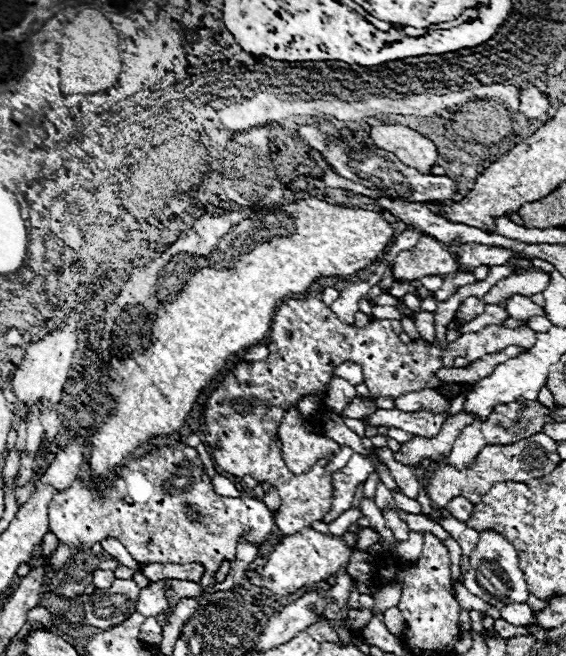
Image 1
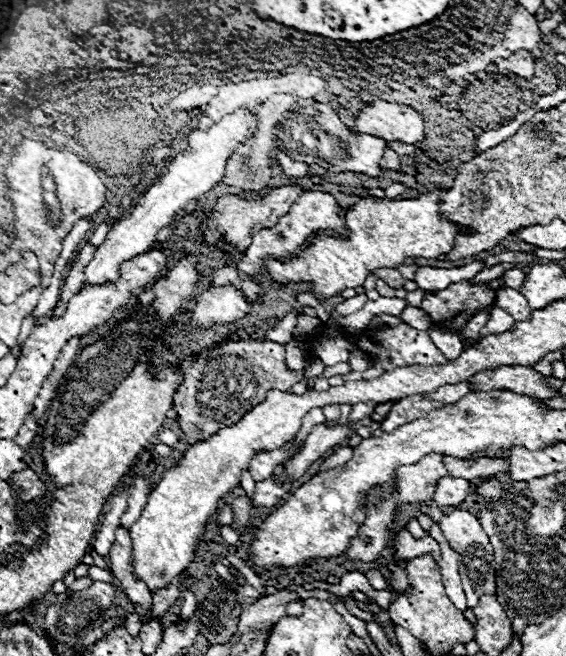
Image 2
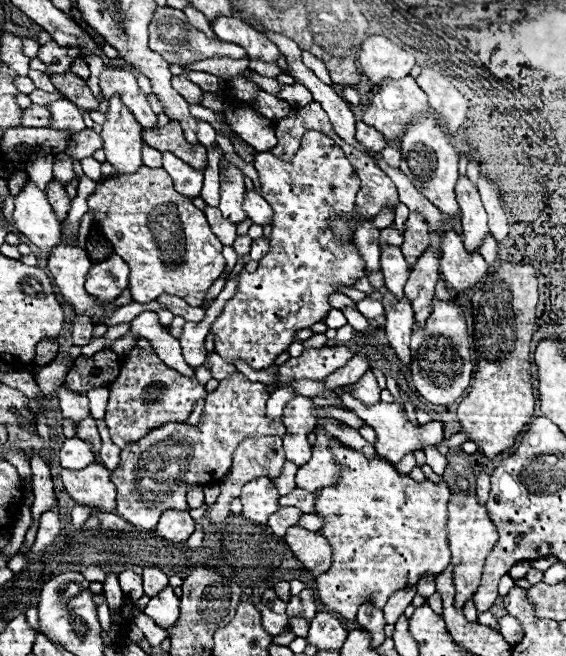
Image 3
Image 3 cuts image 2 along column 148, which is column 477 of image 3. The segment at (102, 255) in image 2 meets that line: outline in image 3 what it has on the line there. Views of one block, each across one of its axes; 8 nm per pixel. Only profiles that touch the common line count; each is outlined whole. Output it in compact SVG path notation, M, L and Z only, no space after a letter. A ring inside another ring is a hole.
M460 176L456 182L456 198L460 204L460 222L464 230L464 246L466 250L474 252L480 248L488 226L486 226L486 212L480 200L478 188L466 178Z

